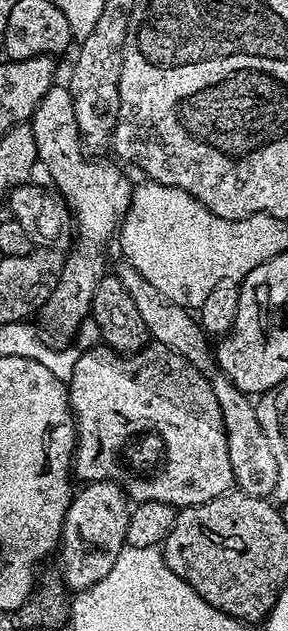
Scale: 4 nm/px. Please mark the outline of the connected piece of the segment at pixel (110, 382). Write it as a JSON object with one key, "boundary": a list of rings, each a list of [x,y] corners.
{"boundary":[[[103,343],[96,345],[95,348],[82,350],[69,382],[69,396],[71,412],[75,414],[73,473],[78,480],[80,477],[80,482],[116,481],[125,490],[132,502],[156,501],[157,503],[169,503],[176,507],[205,503],[209,499],[217,499],[222,493],[232,492],[235,476],[233,475],[233,463],[229,461],[227,433],[223,430],[221,407],[217,401],[217,395],[213,395],[213,387],[208,374],[193,367],[193,363],[189,363],[189,359],[177,355],[169,347],[158,343],[147,343],[139,352],[132,352],[130,355],[115,352]]]}

